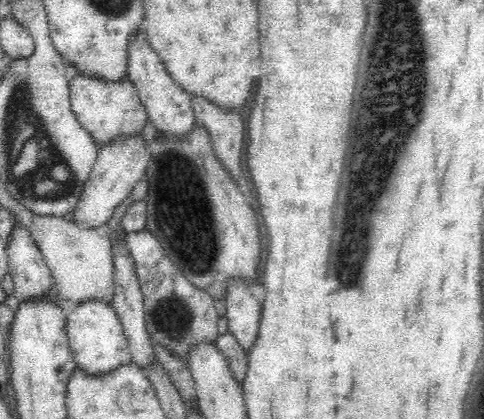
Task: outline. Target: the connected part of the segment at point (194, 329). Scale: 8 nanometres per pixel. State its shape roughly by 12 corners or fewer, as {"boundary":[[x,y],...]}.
{"boundary":[[148,230],[125,237],[147,333],[188,367],[219,337],[214,300]]}

